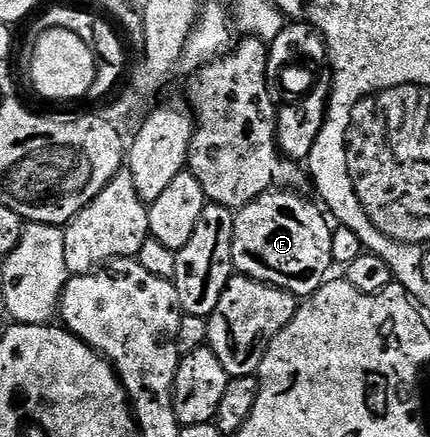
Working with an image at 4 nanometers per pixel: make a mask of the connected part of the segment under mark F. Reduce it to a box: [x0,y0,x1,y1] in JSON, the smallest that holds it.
[232,189,334,297]

